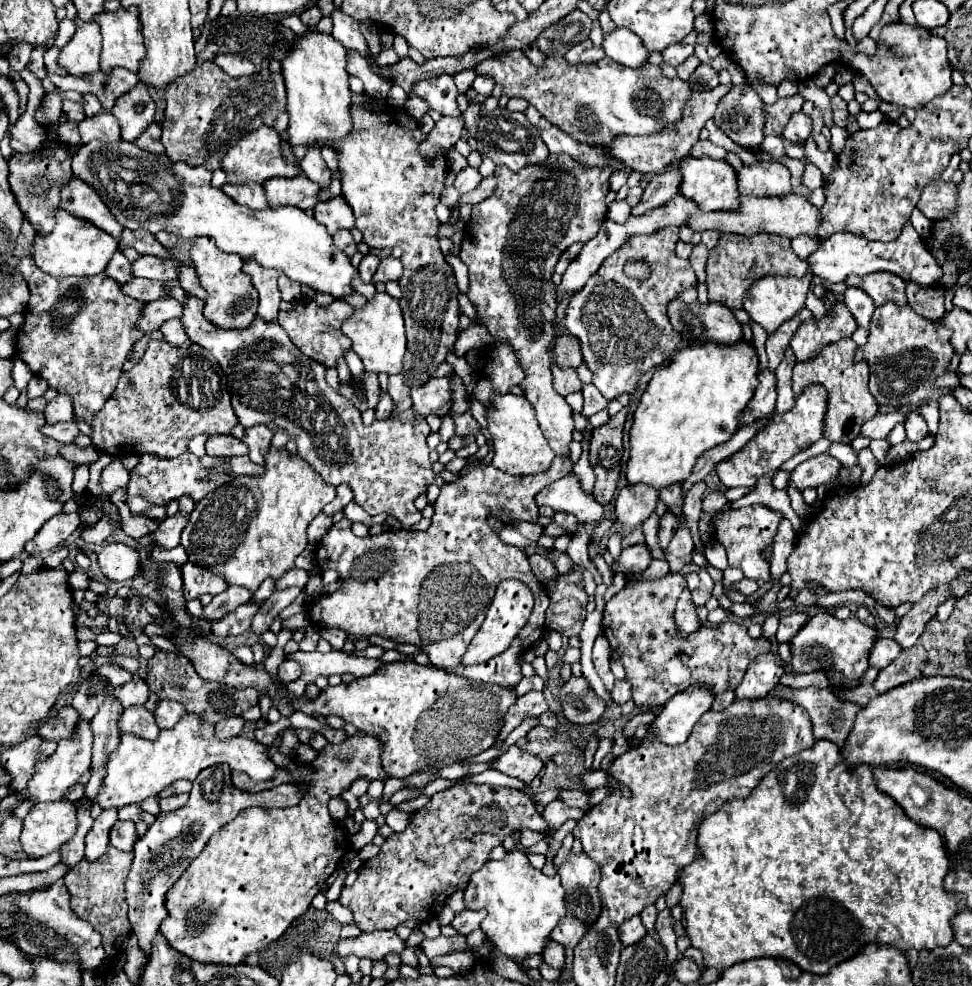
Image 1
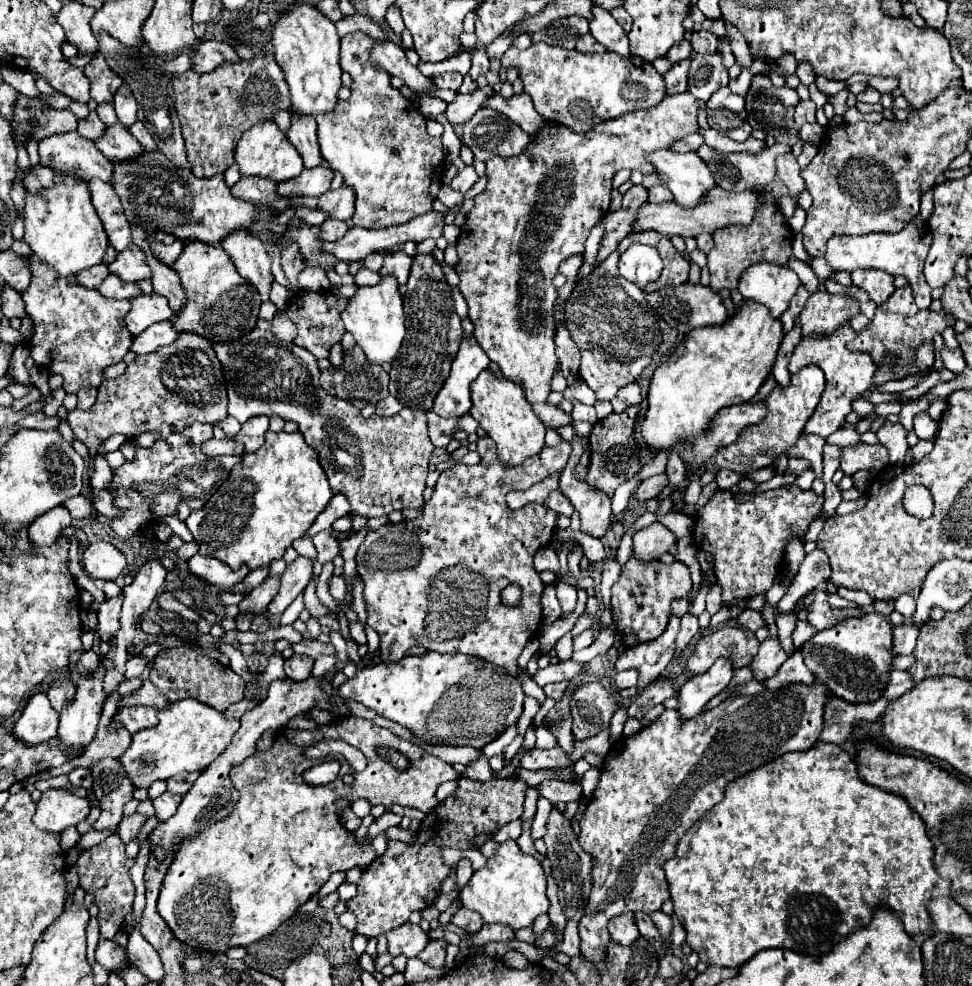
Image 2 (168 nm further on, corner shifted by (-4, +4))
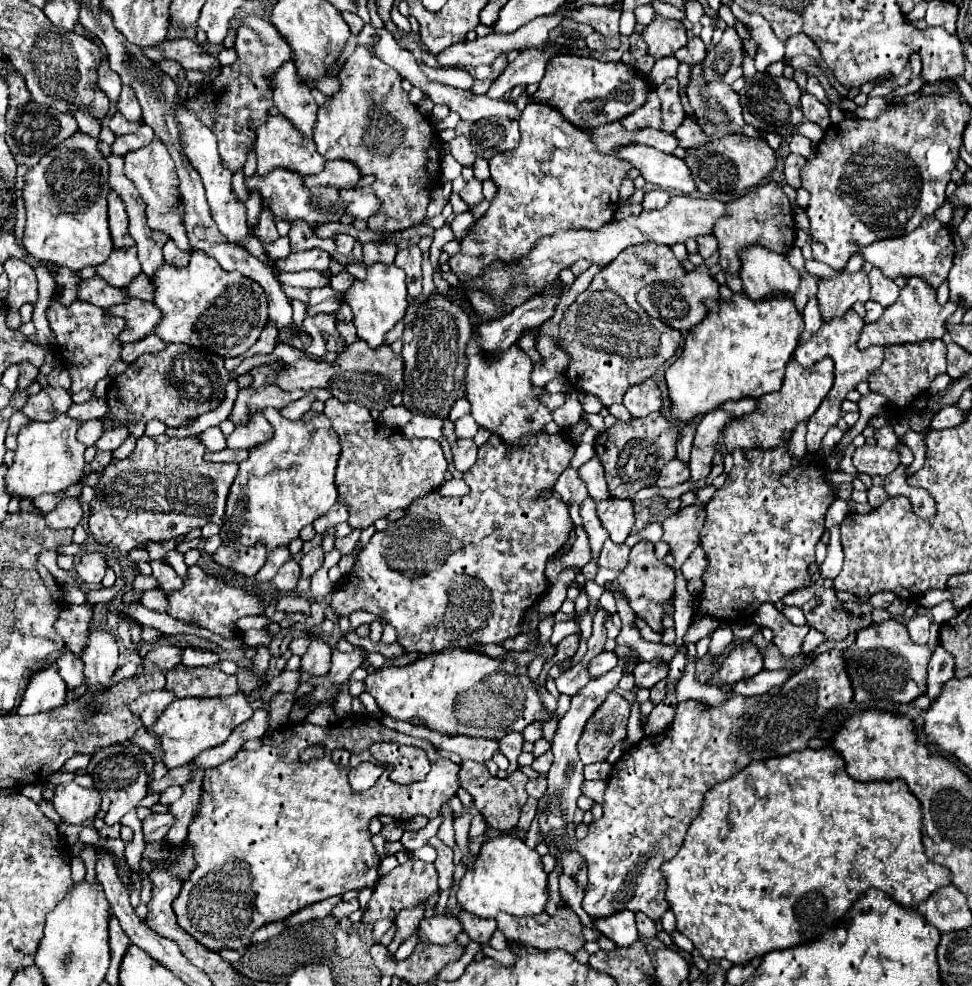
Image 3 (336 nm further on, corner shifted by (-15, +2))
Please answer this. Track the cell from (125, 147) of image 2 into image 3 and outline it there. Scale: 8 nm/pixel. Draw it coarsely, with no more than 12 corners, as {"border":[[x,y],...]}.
{"border":[[165,144],[127,152],[125,174],[147,204],[147,224],[191,250],[179,180]]}

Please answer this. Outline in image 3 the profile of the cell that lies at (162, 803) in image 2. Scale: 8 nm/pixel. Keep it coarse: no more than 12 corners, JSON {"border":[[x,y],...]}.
{"border":[[173,786],[161,792],[163,806],[171,806],[183,790]]}

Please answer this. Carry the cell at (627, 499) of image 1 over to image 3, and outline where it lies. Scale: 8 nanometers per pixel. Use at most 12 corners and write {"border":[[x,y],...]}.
{"border":[[673,458],[657,478],[671,488],[689,480],[689,466]]}

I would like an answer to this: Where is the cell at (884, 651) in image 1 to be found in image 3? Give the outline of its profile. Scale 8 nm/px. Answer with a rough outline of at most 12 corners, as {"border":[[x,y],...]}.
{"border":[[917,614],[907,622],[909,636],[915,644],[927,644],[929,616]]}

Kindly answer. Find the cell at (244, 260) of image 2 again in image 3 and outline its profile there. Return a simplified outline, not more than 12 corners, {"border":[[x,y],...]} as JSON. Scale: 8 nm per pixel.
{"border":[[179,104],[181,146],[199,170],[219,232],[235,246],[251,236],[231,194],[215,134]]}

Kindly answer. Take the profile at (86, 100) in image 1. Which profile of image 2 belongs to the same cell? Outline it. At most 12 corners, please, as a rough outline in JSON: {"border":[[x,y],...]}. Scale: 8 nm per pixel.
{"border":[[98,104],[96,112],[106,126],[118,120],[112,104]]}

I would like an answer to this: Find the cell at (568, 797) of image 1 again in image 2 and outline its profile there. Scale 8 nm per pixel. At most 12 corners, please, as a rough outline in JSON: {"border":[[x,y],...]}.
{"border":[[544,780],[538,794],[552,804],[582,798],[580,784]]}

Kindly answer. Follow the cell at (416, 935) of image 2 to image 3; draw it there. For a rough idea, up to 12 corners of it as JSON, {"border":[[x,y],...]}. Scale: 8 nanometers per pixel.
{"border":[[423,918],[419,942],[447,946],[461,932],[457,918]]}

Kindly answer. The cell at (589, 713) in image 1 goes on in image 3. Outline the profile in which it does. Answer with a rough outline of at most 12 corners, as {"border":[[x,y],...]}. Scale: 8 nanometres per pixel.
{"border":[[619,694],[587,720],[577,742],[583,764],[605,762],[625,738],[629,702]]}

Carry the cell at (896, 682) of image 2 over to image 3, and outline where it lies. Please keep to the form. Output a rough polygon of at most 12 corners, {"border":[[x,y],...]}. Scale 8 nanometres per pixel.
{"border":[[941,646],[929,660],[927,692],[933,700],[953,678],[951,654]]}

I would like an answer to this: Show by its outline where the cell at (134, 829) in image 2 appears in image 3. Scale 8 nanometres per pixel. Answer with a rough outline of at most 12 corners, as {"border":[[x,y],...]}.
{"border":[[171,814],[143,820],[145,842],[161,840],[173,822]]}

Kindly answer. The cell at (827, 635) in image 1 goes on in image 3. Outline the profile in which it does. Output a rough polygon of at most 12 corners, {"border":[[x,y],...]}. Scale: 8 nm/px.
{"border":[[899,620],[843,650],[857,704],[925,694],[927,644]]}

